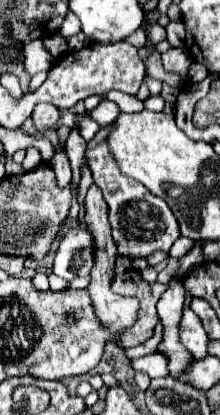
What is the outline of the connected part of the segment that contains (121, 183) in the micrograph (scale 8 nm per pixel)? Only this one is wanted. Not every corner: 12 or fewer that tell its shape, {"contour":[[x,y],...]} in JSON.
{"contour":[[106,141],[84,159],[108,205],[112,239],[170,249],[166,201],[124,177]]}

